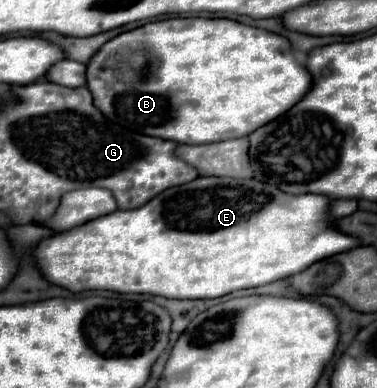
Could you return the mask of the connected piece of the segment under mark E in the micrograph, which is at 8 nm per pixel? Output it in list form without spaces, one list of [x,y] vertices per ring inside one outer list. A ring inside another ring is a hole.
[[[198,177],[186,185],[178,185],[178,187],[170,187],[164,193],[160,193],[158,197],[154,197],[152,201],[148,201],[146,205],[132,209],[132,211],[114,211],[102,219],[84,223],[76,229],[58,233],[50,239],[40,241],[40,245],[34,249],[38,267],[42,271],[42,275],[60,285],[66,287],[74,293],[78,291],[88,291],[88,289],[106,289],[106,291],[118,291],[118,293],[150,293],[150,295],[162,295],[168,299],[214,299],[214,297],[222,297],[228,295],[232,291],[238,289],[248,289],[248,287],[260,287],[278,279],[286,279],[292,277],[292,273],[302,273],[302,269],[306,269],[306,265],[312,265],[314,261],[322,261],[322,257],[330,257],[330,253],[342,253],[346,249],[354,249],[360,245],[360,241],[348,233],[342,233],[336,225],[336,221],[330,217],[330,203],[332,199],[326,195],[314,195],[314,193],[302,193],[302,195],[292,195],[286,193],[282,189],[274,189],[274,185],[266,185],[266,181],[258,181],[258,179],[240,179],[240,181],[232,181],[226,177]]]

